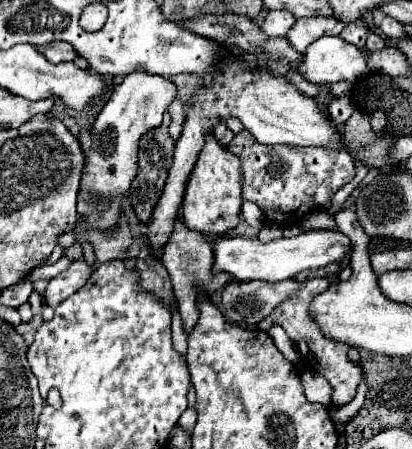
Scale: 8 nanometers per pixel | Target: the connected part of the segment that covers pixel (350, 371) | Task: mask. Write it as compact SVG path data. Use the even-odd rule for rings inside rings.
M312 278L310 284L306 284L306 288L300 288L296 292L296 296L292 296L290 300L284 300L264 322L258 324L258 328L268 330L268 326L274 324L274 320L276 320L286 330L288 338L294 342L294 346L296 346L296 350L298 350L300 356L302 356L302 350L304 350L304 358L306 358L308 366L312 366L318 374L326 376L326 380L332 384L332 390L334 390L332 392L332 402L336 406L344 406L344 404L352 402L352 398L354 398L354 394L356 394L356 390L360 386L362 366L360 366L360 362L354 362L354 360L348 358L348 346L346 344L336 342L336 340L328 338L328 336L324 336L322 330L320 330L320 326L318 326L318 322L310 314L312 300L320 292L324 292L328 286L330 286L328 280L324 280L324 278Z

